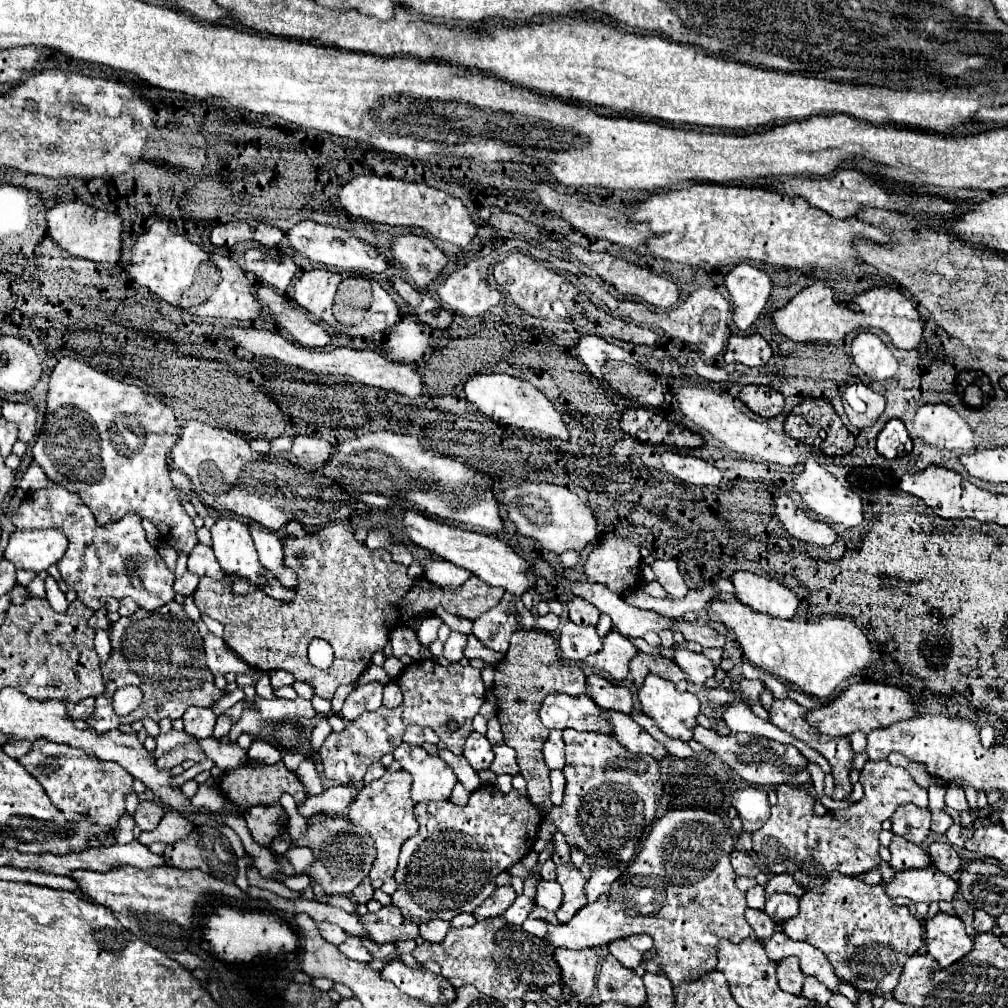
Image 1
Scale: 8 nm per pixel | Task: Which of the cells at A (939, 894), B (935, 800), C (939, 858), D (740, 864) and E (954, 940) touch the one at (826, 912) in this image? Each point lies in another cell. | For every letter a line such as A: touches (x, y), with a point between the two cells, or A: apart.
A: touches (886, 893)
B: apart
C: apart
D: apart
E: touches (923, 934)

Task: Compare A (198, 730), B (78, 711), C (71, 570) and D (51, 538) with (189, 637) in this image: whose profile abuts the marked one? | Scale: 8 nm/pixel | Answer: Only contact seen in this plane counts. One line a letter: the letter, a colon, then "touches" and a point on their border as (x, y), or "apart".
A: touches (194, 705)
B: touches (93, 710)
C: touches (156, 608)
D: apart

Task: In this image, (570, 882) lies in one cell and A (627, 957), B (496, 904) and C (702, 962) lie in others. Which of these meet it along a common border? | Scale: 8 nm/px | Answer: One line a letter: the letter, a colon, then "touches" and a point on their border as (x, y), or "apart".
A: apart
B: apart
C: touches (574, 914)

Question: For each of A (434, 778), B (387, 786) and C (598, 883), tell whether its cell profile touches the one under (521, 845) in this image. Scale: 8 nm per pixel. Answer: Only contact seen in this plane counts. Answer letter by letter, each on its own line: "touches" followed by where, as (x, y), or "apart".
A: touches (432, 800)
B: touches (407, 839)
C: apart

